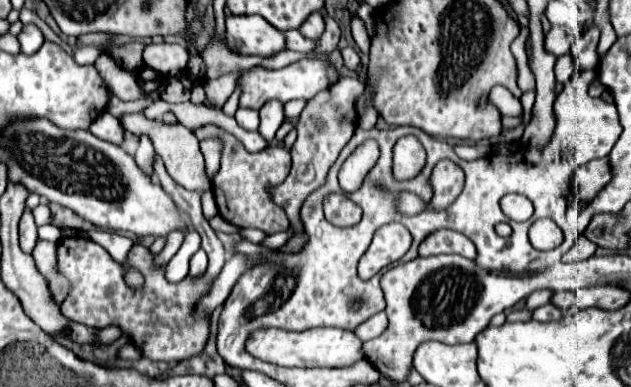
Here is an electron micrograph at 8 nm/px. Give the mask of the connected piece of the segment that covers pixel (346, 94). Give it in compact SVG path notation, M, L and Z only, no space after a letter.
M341 77L333 87L329 87L329 91L323 91L321 95L315 95L313 101L307 101L307 107L303 109L299 123L297 123L297 141L291 147L291 155L293 155L291 173L287 175L287 179L283 183L267 189L271 195L271 201L285 209L291 225L297 229L297 235L279 251L297 251L297 247L301 247L301 243L305 243L299 209L313 191L317 191L319 187L325 185L331 165L339 157L341 149L349 143L349 139L357 127L355 101L363 93L363 89L365 89L365 85L359 79Z

